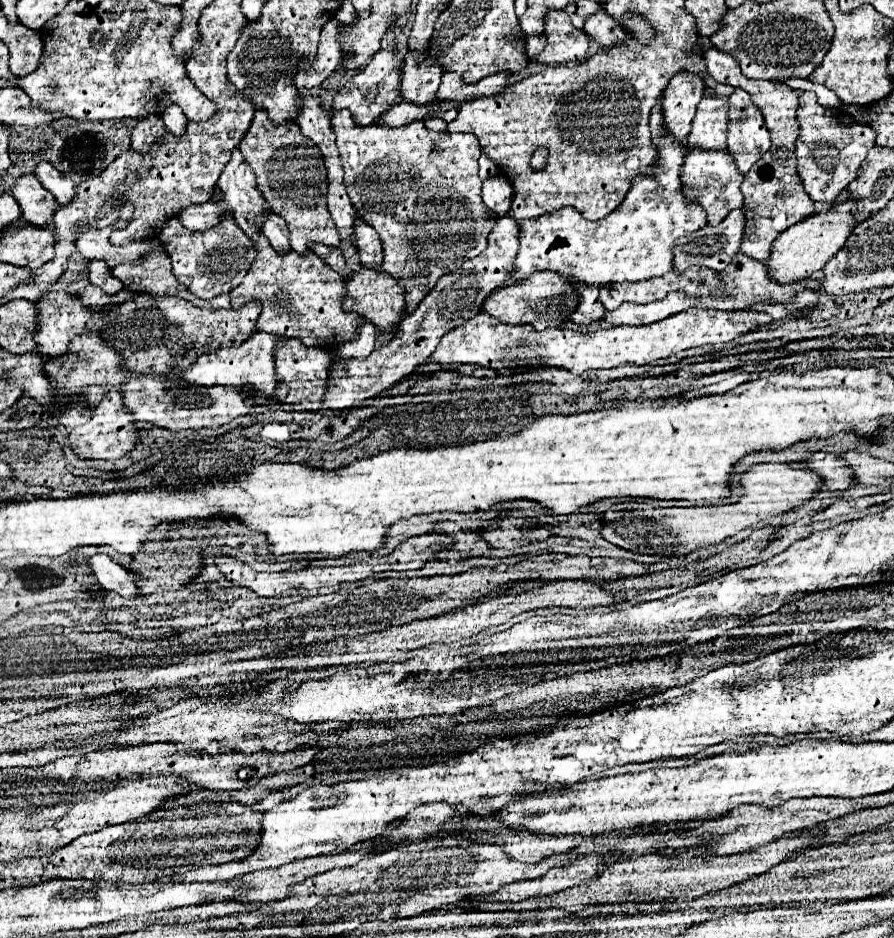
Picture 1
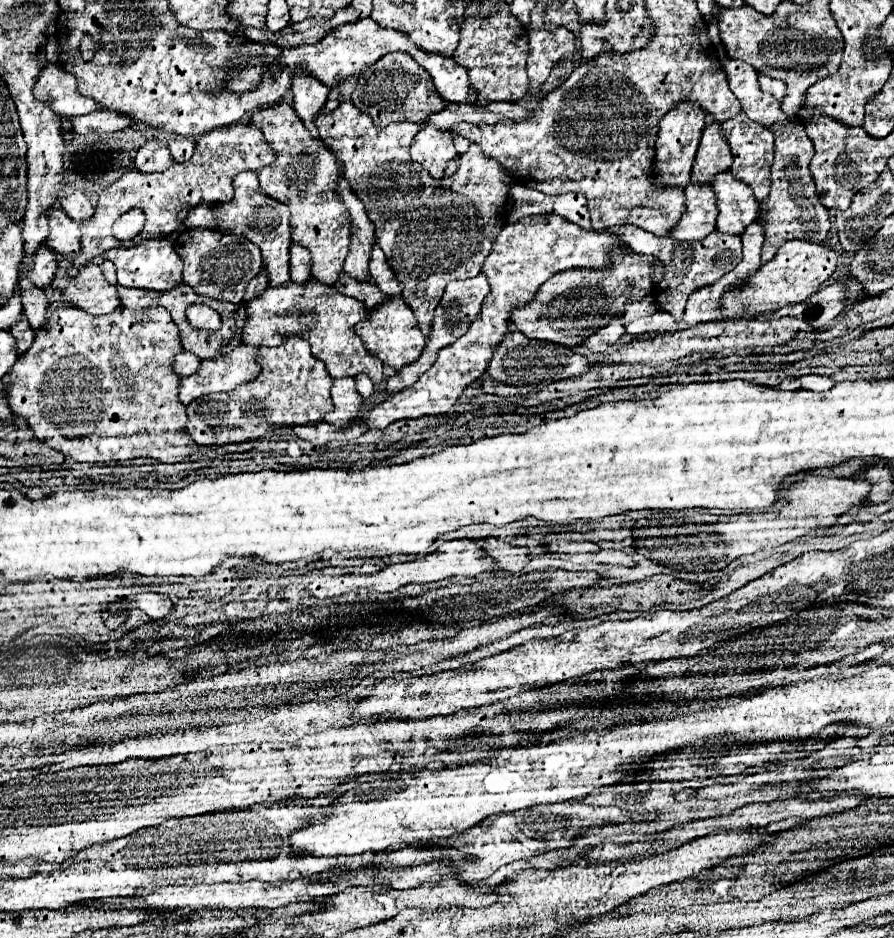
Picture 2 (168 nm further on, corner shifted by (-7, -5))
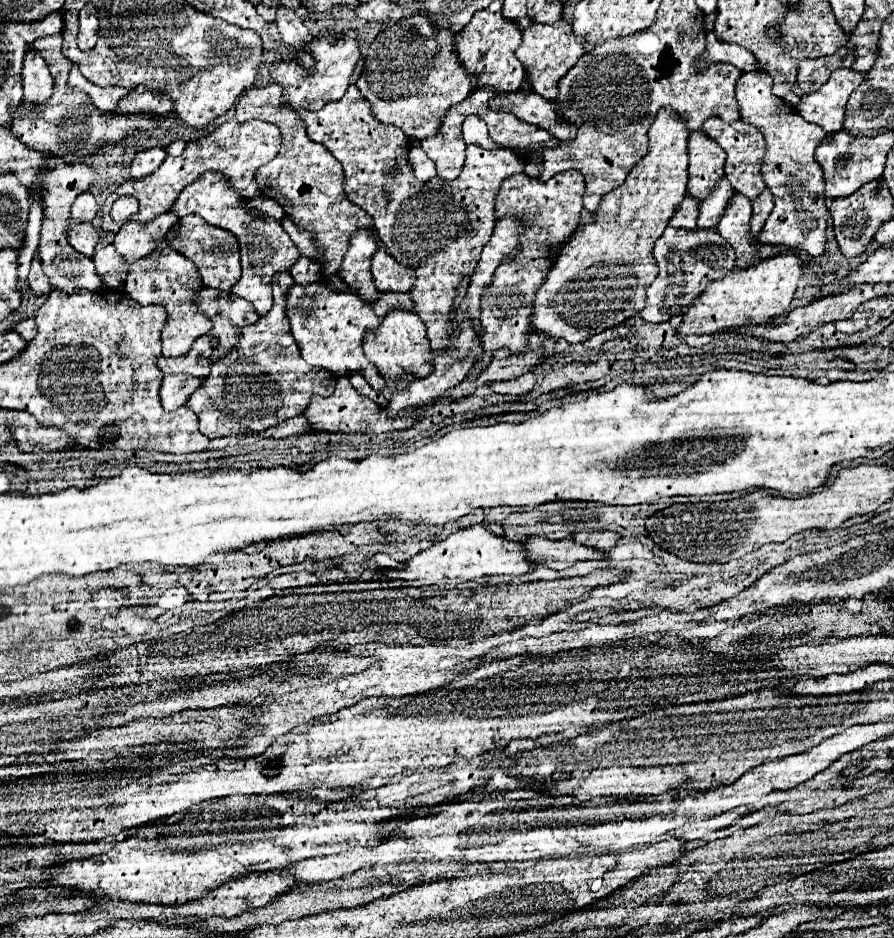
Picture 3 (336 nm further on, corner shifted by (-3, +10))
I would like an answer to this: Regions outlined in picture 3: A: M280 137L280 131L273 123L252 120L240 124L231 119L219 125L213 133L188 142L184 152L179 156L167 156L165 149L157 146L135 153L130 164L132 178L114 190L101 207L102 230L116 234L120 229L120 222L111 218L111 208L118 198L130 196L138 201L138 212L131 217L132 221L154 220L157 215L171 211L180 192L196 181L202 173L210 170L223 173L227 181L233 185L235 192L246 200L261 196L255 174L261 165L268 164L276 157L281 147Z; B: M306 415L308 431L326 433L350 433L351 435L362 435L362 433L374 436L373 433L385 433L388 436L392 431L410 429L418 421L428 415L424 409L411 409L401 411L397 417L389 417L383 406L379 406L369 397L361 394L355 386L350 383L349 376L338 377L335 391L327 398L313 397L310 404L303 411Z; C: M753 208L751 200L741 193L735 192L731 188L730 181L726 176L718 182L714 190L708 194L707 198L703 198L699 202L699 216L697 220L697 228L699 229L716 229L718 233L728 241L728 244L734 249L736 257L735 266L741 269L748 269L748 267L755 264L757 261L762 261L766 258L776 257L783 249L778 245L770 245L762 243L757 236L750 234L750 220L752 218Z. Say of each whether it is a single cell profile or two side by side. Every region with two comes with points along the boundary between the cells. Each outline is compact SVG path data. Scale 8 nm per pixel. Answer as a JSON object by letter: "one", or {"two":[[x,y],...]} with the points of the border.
{"A":{"two":[[167,156],[152,173],[139,179],[132,178]]},"B":"one","C":{"two":[[735,192],[722,213],[716,228]]}}

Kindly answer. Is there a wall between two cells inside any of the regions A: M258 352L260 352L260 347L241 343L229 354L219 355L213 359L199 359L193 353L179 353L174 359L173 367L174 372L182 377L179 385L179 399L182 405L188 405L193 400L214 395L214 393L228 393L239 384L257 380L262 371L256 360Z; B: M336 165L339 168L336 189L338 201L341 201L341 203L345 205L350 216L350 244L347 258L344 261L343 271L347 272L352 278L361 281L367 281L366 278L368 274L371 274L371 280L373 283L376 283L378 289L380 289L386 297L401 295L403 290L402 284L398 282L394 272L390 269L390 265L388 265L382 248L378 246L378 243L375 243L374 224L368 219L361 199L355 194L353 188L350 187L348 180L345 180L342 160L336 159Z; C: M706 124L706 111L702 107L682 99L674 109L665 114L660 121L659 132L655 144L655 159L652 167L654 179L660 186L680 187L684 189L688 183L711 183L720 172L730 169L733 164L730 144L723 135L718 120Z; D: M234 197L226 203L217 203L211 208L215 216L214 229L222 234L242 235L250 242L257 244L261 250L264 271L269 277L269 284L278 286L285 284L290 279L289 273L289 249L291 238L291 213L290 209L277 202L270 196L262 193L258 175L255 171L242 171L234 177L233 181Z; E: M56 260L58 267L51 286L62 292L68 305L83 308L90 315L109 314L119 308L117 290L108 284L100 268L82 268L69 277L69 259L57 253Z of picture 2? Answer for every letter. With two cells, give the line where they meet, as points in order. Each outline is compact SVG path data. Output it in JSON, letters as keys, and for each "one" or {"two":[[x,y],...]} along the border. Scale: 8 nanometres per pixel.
{"A":{"two":[[201,359],[196,371],[182,377]]},"B":{"two":[[374,242],[370,249],[368,260],[369,273]]},"C":{"two":[[705,126],[701,131],[690,170],[691,180]]},"D":"one","E":"one"}

